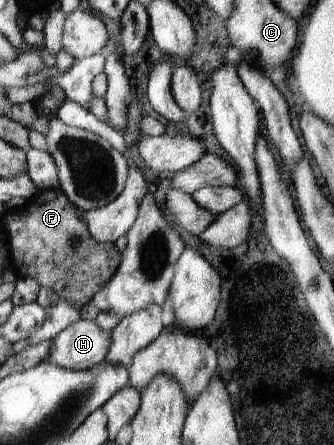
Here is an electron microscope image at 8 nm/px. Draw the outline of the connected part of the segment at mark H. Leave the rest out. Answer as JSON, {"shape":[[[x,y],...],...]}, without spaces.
{"shape":[[[81,318],[52,340],[51,356],[47,362],[61,368],[94,371],[106,360],[111,341],[110,332],[97,326],[94,320]]]}

